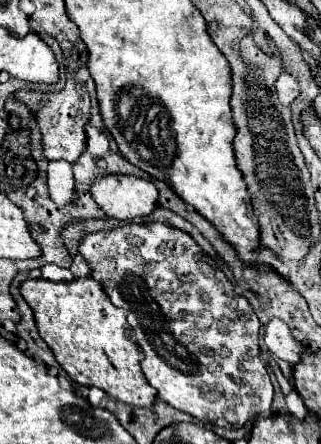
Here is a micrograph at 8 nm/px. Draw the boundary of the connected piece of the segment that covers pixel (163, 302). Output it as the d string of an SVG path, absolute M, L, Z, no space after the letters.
M167 222L123 224L85 234L79 240L79 254L89 262L93 278L101 282L109 300L125 308L127 322L143 354L143 374L161 400L197 420L223 428L241 428L255 416L271 414L273 384L265 364L259 360L259 318L249 300L233 290L235 286L223 270L187 232Z

